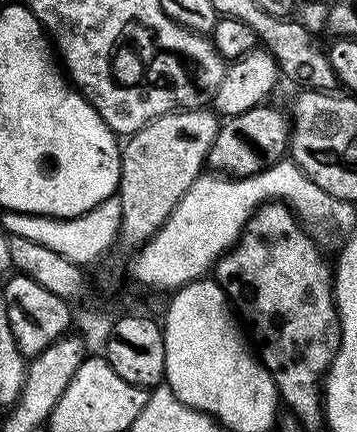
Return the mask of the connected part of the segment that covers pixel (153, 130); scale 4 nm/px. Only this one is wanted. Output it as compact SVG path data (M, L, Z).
M181 109L150 121L123 144L118 188L121 244L139 249L164 228L180 198L205 170L217 126L211 110Z

